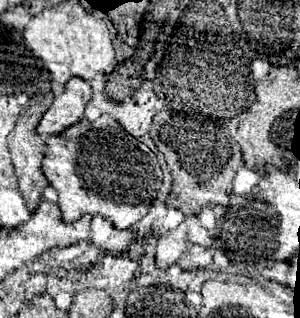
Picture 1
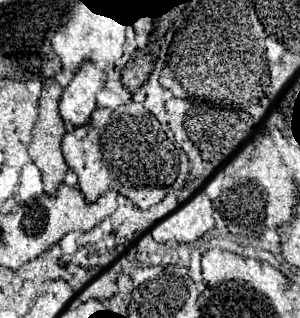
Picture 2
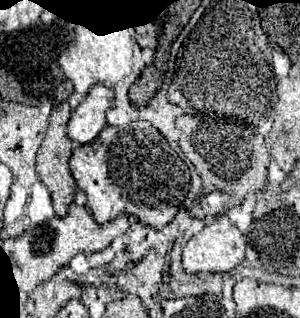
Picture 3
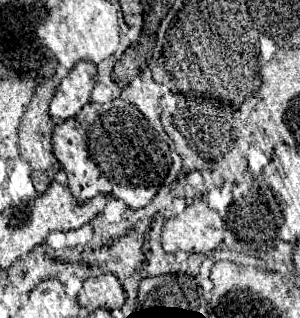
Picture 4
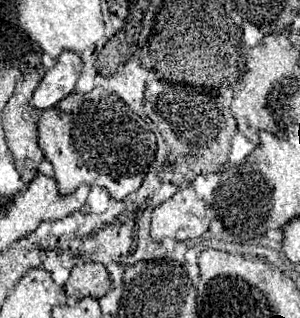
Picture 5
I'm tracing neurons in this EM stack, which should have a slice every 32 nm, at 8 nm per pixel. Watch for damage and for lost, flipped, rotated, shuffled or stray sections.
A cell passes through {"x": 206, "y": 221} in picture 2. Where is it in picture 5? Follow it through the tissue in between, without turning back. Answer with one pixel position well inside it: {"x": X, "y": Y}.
{"x": 185, "y": 218}

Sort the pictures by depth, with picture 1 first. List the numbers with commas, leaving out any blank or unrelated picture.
1, 5, 4, 3, 2

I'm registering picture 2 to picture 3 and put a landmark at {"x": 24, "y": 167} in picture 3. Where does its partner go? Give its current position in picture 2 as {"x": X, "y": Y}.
{"x": 16, "y": 149}

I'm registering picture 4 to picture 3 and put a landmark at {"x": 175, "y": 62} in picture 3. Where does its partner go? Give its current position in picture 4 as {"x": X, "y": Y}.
{"x": 160, "y": 40}

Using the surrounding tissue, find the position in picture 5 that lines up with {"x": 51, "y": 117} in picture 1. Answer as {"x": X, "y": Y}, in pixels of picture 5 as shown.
{"x": 44, "y": 92}

